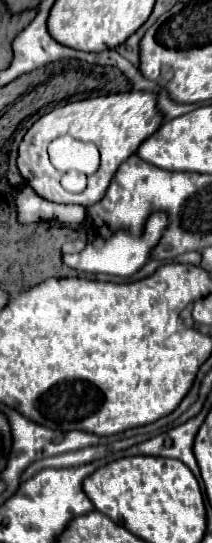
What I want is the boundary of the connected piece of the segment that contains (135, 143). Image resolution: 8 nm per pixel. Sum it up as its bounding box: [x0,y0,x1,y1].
[18,92,162,206]

